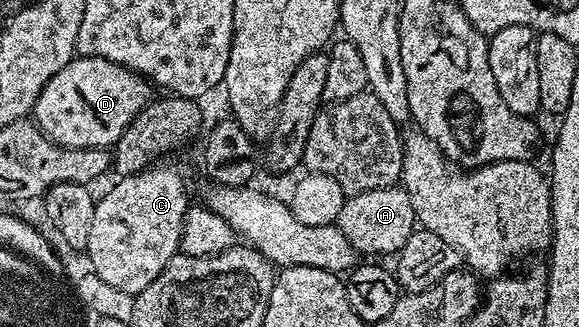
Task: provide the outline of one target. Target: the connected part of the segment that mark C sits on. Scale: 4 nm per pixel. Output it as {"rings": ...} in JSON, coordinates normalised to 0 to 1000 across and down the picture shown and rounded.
{"rings":[[[261,508],[231,538],[209,541],[197,557],[204,563],[193,566],[178,599],[168,602],[145,780],[155,792],[159,832],[200,887],[226,899],[247,893],[276,838],[276,826],[290,813],[294,792],[309,780],[311,716],[321,639],[330,633],[332,612],[321,602],[321,563],[304,517],[273,511]]]}

